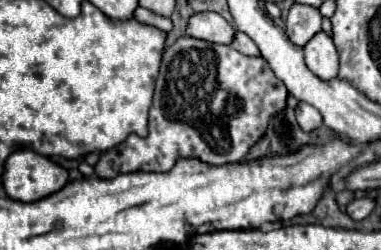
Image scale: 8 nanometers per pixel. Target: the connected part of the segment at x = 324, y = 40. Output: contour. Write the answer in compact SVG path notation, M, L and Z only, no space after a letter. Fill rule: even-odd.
M318 32L304 46L304 54L306 54L306 66L316 78L328 82L338 76L338 54L332 38L326 36L324 32Z

